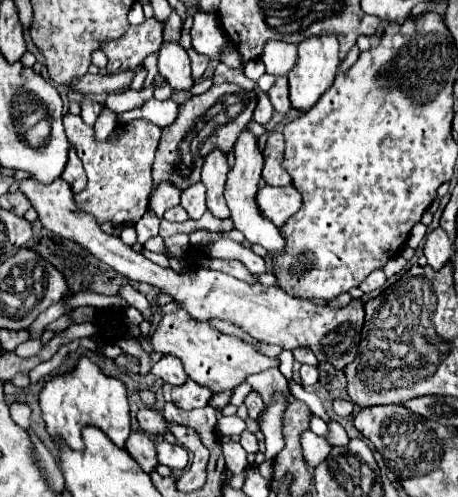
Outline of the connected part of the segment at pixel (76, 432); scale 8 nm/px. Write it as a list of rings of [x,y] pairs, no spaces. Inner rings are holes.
[[[82,357],[72,373],[54,377],[44,385],[40,393],[40,409],[46,431],[56,445],[64,443],[72,449],[78,449],[82,427],[86,425],[92,425],[106,433],[118,447],[124,447],[130,435],[130,407],[124,383],[114,377],[106,377],[88,357]]]

